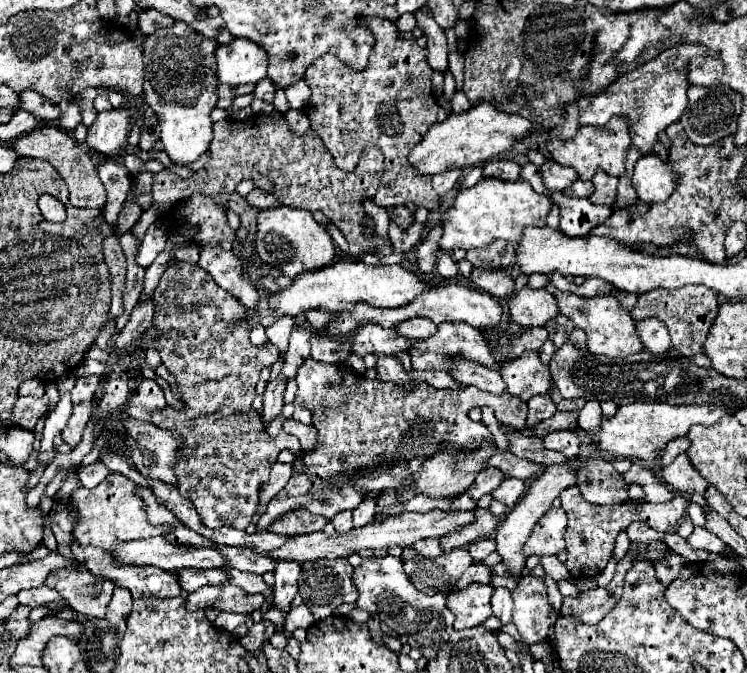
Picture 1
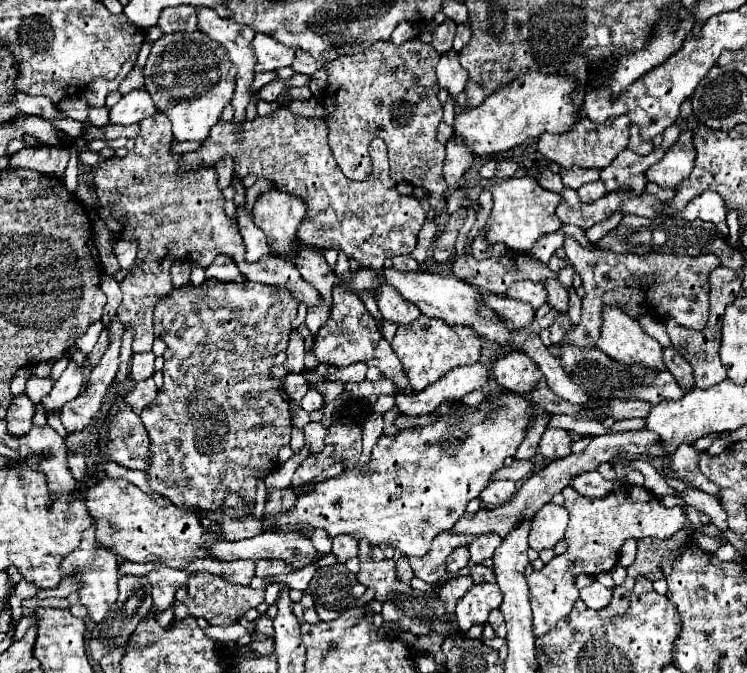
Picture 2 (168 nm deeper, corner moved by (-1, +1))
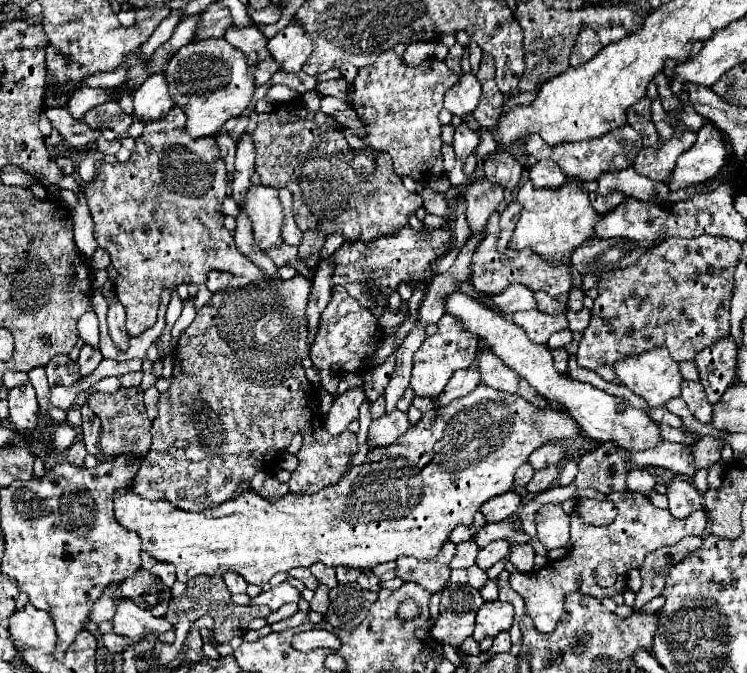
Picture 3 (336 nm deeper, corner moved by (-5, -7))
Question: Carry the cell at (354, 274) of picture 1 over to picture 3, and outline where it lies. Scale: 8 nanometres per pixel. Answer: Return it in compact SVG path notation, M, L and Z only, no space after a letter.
M454 291L446 295L442 303L444 303L444 311L454 315L454 319L462 325L464 331L476 335L482 343L486 343L492 353L496 353L510 369L518 371L518 375L524 377L534 389L538 389L540 395L544 395L548 401L562 403L588 437L596 441L616 441L618 447L632 449L632 451L650 449L660 441L658 425L646 415L646 411L634 409L626 399L608 395L592 387L590 383L582 383L582 381L570 379L568 375L558 373L554 367L550 349L546 345L534 345L526 337L524 329L514 325L506 315L486 307L484 303L476 301L474 297L462 291Z

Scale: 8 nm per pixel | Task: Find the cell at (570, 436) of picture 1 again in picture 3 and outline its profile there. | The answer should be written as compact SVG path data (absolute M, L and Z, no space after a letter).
M546 443L528 457L534 469L544 469L548 465L560 465L564 461L564 447L558 443Z

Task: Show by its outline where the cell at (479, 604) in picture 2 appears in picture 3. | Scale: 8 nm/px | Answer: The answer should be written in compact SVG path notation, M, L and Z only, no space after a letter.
M486 601L476 613L474 641L482 641L484 637L496 637L500 631L508 631L514 619L514 609L510 603L502 601Z

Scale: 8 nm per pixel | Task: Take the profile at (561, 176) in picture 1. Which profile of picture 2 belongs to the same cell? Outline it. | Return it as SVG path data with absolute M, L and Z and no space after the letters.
M562 169L560 171L562 181L570 187L570 189L580 189L584 183L592 183L600 179L600 169Z

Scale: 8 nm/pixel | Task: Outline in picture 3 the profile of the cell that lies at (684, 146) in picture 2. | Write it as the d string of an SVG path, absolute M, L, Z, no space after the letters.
M704 125L698 131L696 143L682 153L682 157L678 157L668 185L670 191L694 187L712 179L726 163L726 155L720 131L714 125Z

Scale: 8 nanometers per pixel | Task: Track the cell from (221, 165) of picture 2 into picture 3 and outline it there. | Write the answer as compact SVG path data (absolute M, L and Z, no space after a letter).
M220 131L216 135L216 141L218 141L218 147L220 147L220 157L224 159L224 163L227 169L227 176L232 174L232 165L234 165L234 151L236 151L236 143L234 139L230 139L226 135L226 131Z

